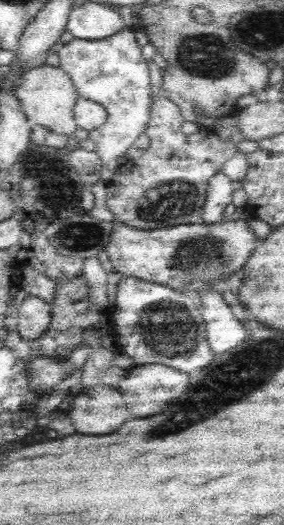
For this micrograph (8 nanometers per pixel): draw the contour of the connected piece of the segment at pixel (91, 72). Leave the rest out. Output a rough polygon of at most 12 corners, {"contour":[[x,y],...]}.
{"contour":[[126,26],[58,50],[78,97],[105,107],[90,132],[101,179],[144,133],[147,61]]}

